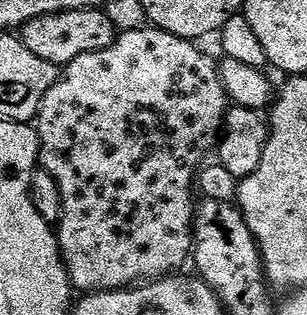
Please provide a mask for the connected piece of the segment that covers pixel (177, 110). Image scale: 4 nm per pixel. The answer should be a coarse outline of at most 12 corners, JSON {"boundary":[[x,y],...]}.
{"boundary":[[154,27],[41,99],[80,294],[188,264],[229,102]]}

